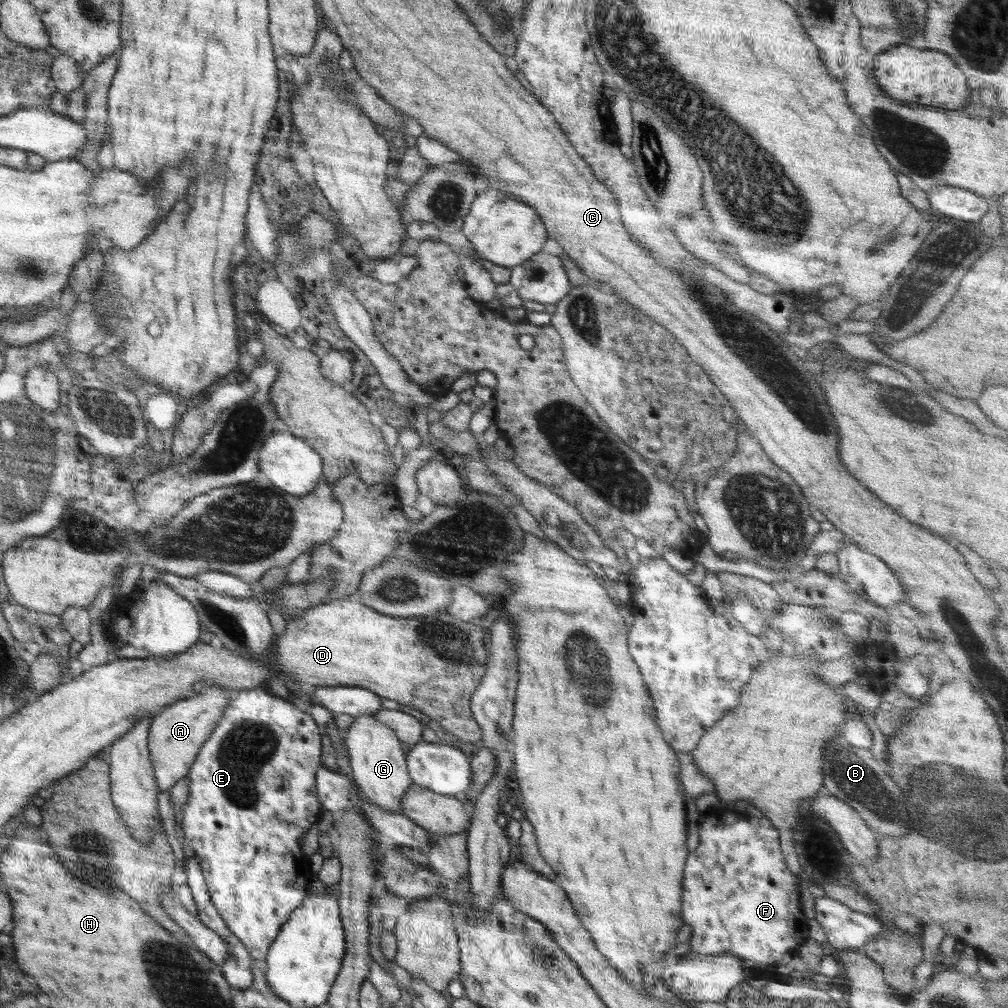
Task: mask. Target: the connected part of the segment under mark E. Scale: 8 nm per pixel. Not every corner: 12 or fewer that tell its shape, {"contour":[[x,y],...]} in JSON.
{"contour":[[234,693],[186,778],[183,842],[252,960],[310,886],[325,740]]}

